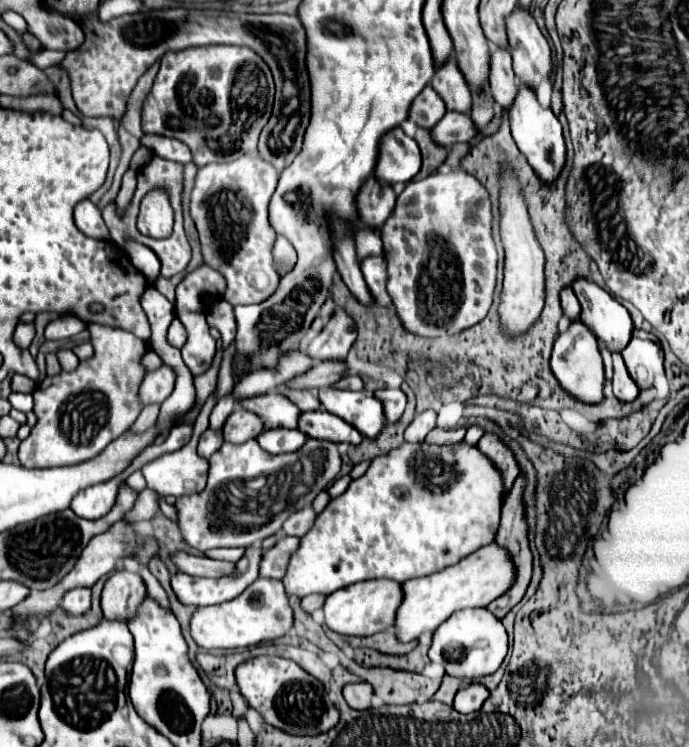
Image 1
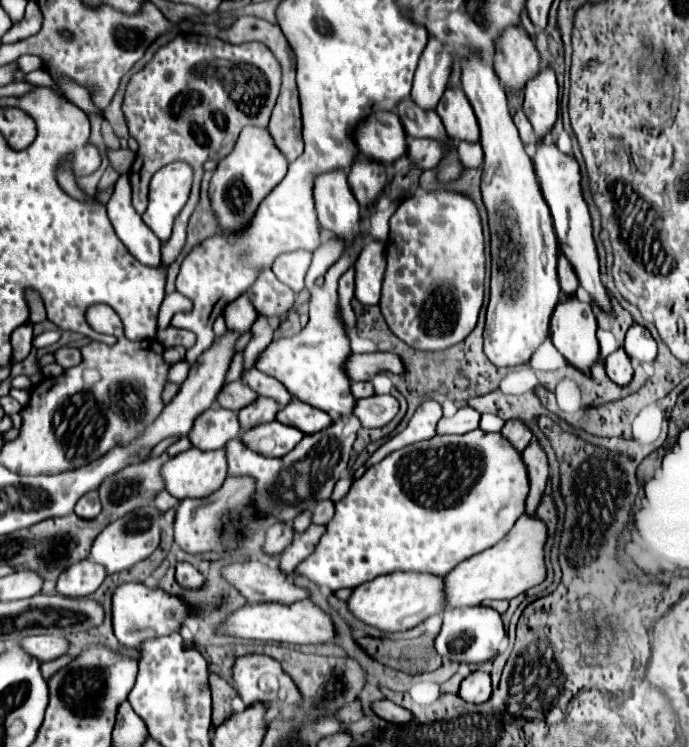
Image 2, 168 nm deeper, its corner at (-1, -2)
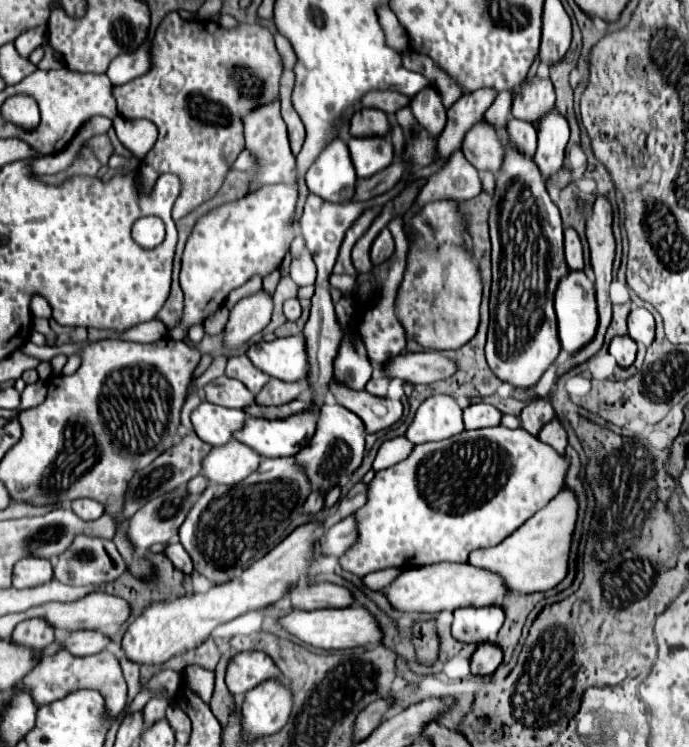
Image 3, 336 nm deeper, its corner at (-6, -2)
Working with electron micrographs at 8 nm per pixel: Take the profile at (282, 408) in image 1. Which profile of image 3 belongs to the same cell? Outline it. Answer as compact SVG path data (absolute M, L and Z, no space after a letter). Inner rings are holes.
M219 376L205 386L205 398L211 404L219 404L225 408L247 408L253 404L251 392L243 386L243 382Z

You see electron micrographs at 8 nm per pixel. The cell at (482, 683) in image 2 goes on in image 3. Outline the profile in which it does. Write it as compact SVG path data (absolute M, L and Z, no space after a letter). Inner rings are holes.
M485 644L479 646L477 652L471 658L471 672L477 676L489 676L497 670L497 666L501 664L501 650L493 644Z

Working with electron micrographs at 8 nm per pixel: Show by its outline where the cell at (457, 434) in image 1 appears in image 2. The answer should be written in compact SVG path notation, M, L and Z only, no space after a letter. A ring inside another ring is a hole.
M462 406L454 416L442 418L438 422L438 434L464 434L476 430L480 422L480 412L472 406Z

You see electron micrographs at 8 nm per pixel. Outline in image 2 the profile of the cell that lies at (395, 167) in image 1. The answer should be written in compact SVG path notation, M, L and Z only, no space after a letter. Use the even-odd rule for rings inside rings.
M374 112L354 132L358 150L382 164L394 164L406 154L406 132L394 112Z

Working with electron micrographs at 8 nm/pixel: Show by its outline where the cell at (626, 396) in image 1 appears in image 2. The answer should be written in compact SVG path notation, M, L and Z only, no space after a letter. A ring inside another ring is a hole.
M618 348L610 356L606 356L606 374L616 384L628 384L632 380L632 364L624 348Z

